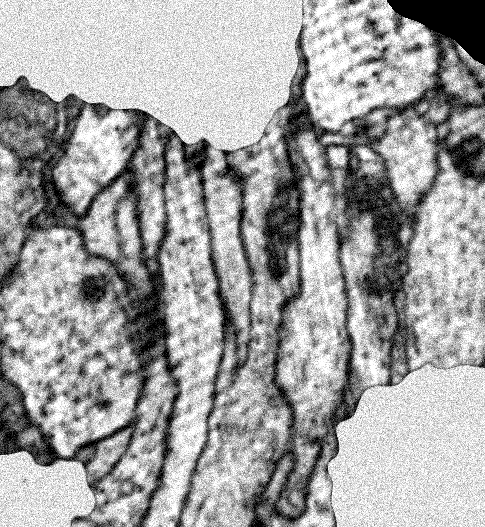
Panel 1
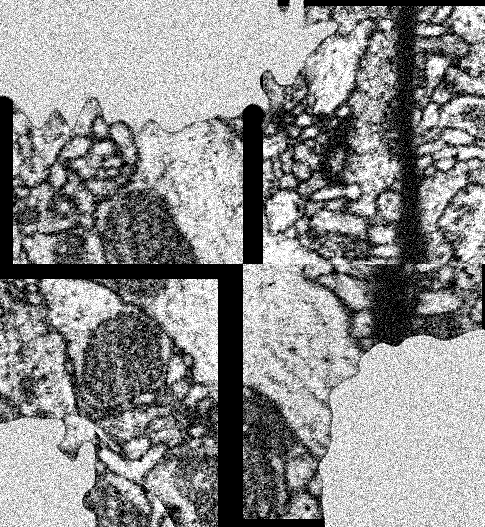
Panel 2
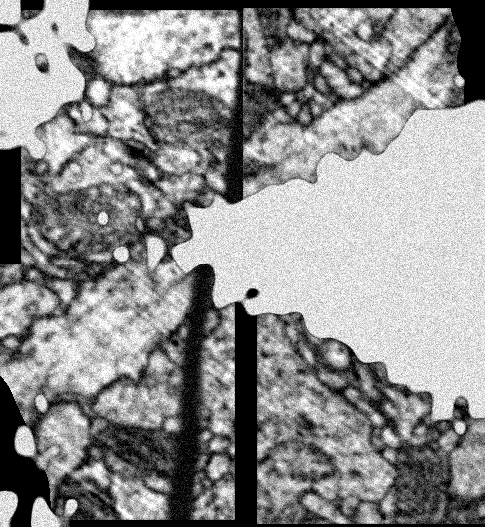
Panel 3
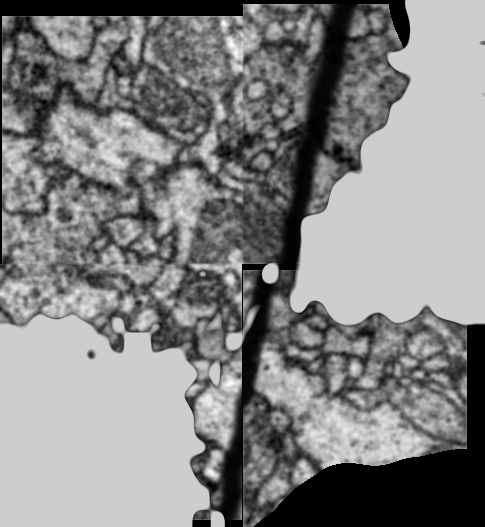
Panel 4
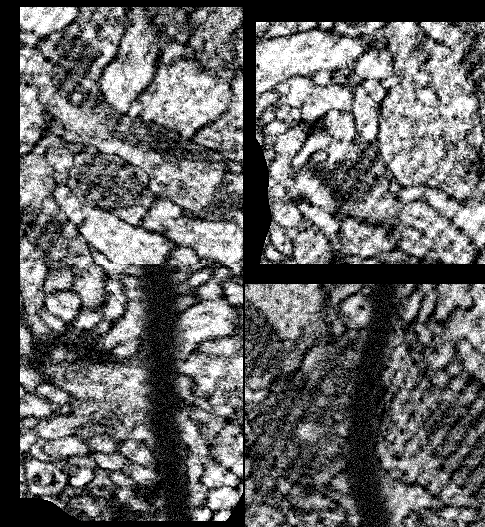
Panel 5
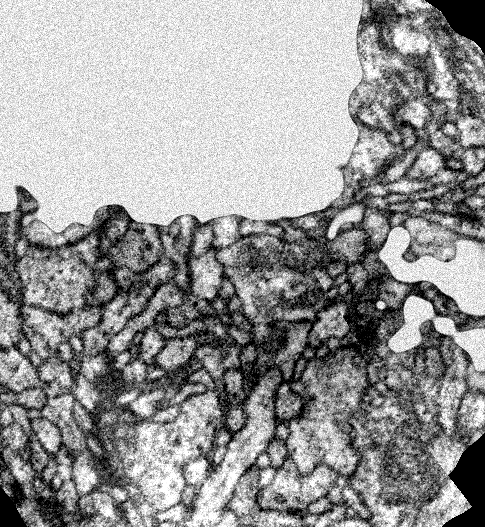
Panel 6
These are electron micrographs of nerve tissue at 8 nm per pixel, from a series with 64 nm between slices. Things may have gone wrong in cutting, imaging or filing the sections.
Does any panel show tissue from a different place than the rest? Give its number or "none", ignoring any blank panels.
1

